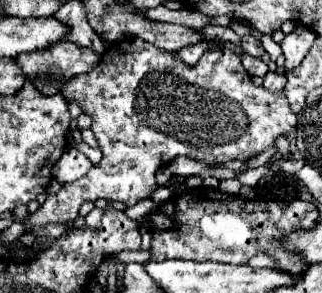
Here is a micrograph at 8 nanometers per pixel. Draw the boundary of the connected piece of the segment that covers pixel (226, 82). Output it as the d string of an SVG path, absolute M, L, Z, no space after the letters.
M125 38L117 46L109 46L103 54L103 60L89 74L71 78L61 92L69 102L77 102L83 112L93 118L91 130L99 150L103 152L103 158L91 166L89 174L73 184L63 184L57 194L49 194L45 204L27 218L27 226L51 222L65 224L67 220L75 220L79 216L79 206L85 200L95 202L105 198L135 206L139 200L145 200L153 194L157 186L155 172L161 168L161 164L169 164L177 156L189 156L205 164L221 164L237 158L249 160L273 146L279 134L289 134L297 124L297 116L289 110L285 94L273 94L271 90L263 90L263 86L255 86L251 76L245 72L241 58L229 48L207 50L195 66L187 66L173 52L161 50L141 38Z

